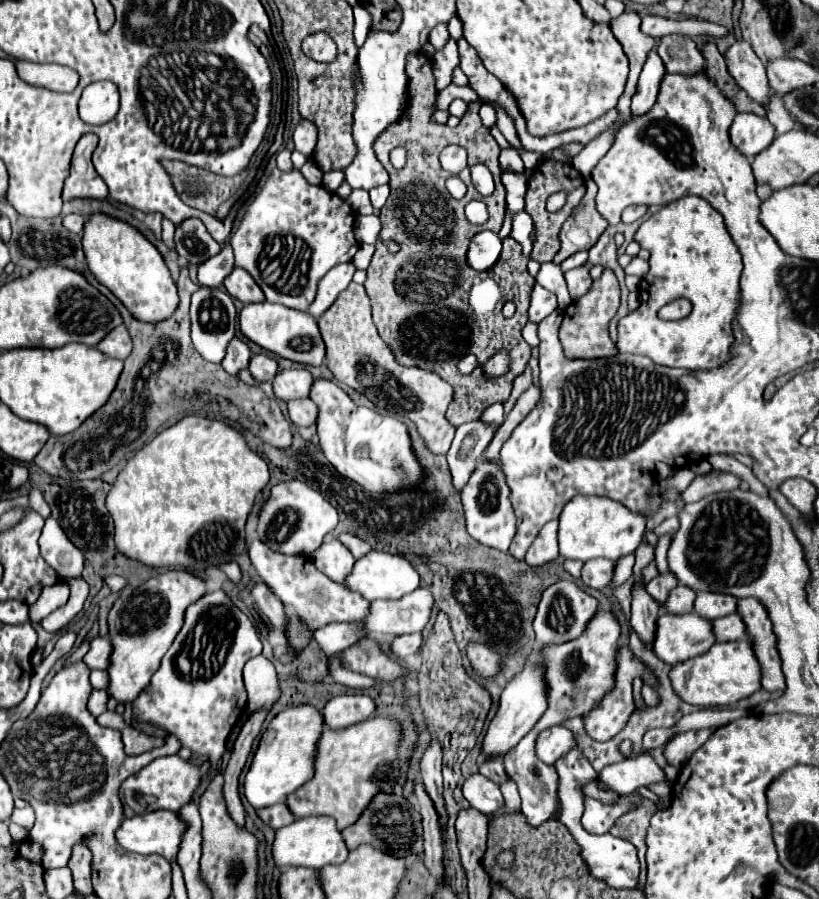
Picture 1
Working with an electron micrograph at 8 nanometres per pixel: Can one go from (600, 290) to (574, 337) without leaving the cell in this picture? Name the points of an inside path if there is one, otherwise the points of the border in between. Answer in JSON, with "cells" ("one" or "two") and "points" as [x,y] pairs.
{"cells":"one","points":[[585,314],[577,343]]}

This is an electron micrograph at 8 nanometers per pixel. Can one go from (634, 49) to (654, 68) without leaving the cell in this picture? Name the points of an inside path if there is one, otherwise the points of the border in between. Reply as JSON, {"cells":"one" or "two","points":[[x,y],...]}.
{"cells":"two","points":[[631,114],[631,101],[634,97],[634,94],[636,93],[639,75],[641,74],[644,64],[646,63],[648,54],[656,47]]}

